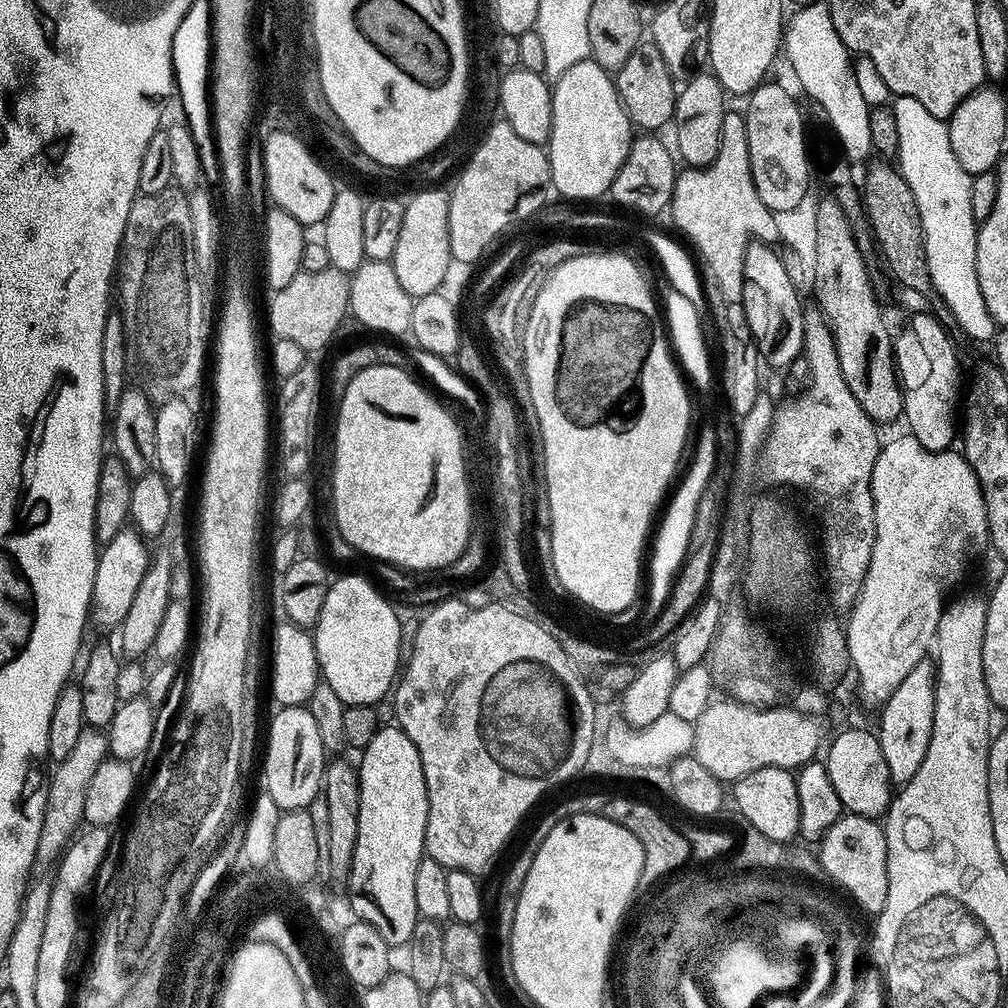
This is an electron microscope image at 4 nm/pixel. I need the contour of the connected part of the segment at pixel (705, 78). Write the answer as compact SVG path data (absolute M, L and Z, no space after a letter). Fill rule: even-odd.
M701 70L696 75L687 77L685 84L688 85L685 88L683 85L679 89L676 98L676 114L674 117L676 144L674 143L674 148L679 159L687 167L705 168L707 164L714 162L714 158L718 158L722 122L726 115L726 107L724 108L726 93L724 87L720 85L720 79L708 70Z

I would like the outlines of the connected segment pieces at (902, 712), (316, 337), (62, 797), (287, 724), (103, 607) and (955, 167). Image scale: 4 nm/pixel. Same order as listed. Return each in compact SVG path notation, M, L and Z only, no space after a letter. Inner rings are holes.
M925 658L902 678L898 690L885 700L880 712L880 749L886 758L888 773L897 785L907 784L914 774L918 774L918 766L926 758L926 750L930 746L930 734L934 726L934 694L936 693L936 665L931 659Z
M328 267L317 272L300 271L286 286L271 293L272 301L268 304L268 324L272 327L272 336L278 340L289 340L312 354L324 348L332 340L332 335L340 328L344 315L349 315L350 298L349 273Z
M86 724L70 754L63 761L57 762L51 767L53 770L47 785L47 802L44 804L44 818L37 852L37 859L42 864L44 862L51 865L60 858L62 851L68 846L73 834L77 831L78 822L83 821L86 788L108 753L107 733L101 727Z
M293 706L293 707L277 707L275 709L277 712L273 714L272 721L268 724L268 745L263 745L262 754L264 750L264 787L263 791L267 793L270 798L274 800L280 810L291 810L291 809L311 809L312 803L317 803L318 797L322 792L322 785L324 782L324 773L326 771L326 749L324 743L322 742L322 733L318 731L318 722L314 722L314 714L310 714L310 710L307 706Z
M130 526L124 527L106 545L101 547L97 555L94 590L92 591L92 607L90 616L100 626L120 626L128 610L134 602L135 591L152 561L145 539Z
M899 97L894 104L896 121L898 122L898 169L909 183L910 189L917 199L918 213L921 215L922 230L925 236L926 262L928 262L930 278L938 294L945 300L945 304L954 314L957 325L964 336L972 340L995 341L998 325L986 310L982 292L978 286L978 274L975 270L975 244L978 221L973 218L970 207L971 177L962 170L958 158L950 147L950 134L947 123L938 116L929 113L920 102Z

